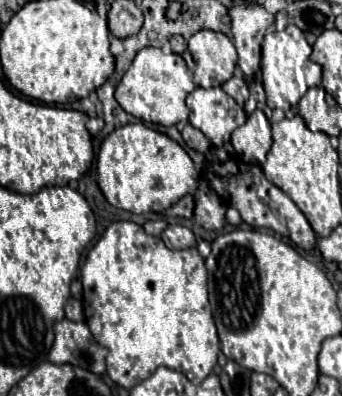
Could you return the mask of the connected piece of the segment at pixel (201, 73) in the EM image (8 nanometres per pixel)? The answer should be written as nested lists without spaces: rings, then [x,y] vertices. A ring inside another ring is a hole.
[[[202,29],[187,43],[182,57],[193,73],[196,86],[208,89],[215,84],[222,85],[234,75],[238,55],[234,43],[224,33]]]

